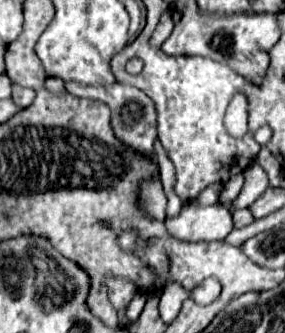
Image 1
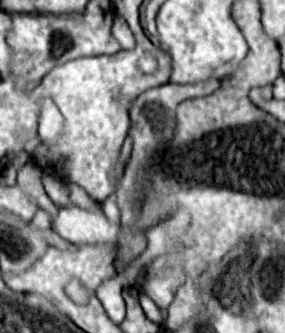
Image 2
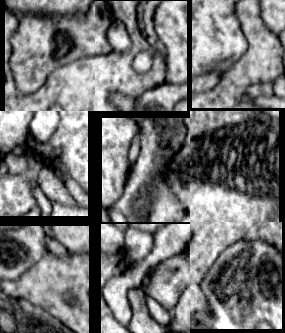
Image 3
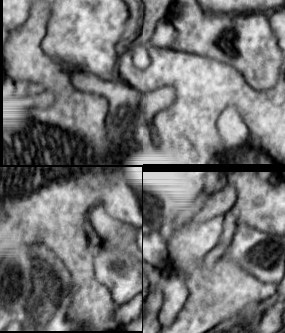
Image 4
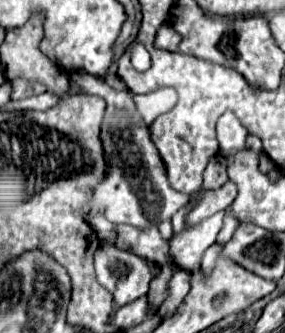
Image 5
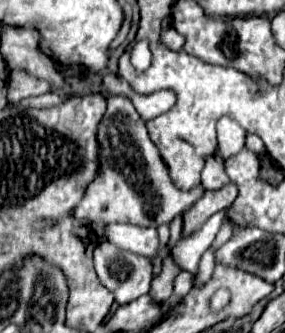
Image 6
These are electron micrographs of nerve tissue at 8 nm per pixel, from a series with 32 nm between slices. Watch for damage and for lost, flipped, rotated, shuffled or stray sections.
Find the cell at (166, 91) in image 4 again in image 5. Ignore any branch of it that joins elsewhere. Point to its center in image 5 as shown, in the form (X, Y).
(151, 106)

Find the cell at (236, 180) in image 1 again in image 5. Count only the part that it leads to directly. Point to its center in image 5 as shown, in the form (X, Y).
(214, 201)

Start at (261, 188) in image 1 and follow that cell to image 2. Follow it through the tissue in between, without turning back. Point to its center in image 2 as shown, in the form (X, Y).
(28, 176)

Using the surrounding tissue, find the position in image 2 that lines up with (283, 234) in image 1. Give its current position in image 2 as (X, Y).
(1, 234)

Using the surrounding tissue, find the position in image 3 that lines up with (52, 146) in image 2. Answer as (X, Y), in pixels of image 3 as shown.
(45, 139)

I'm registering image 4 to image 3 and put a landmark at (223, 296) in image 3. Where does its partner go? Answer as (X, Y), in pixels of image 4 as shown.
(57, 298)

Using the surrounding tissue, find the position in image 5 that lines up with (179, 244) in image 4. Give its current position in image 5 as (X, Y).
(180, 239)

